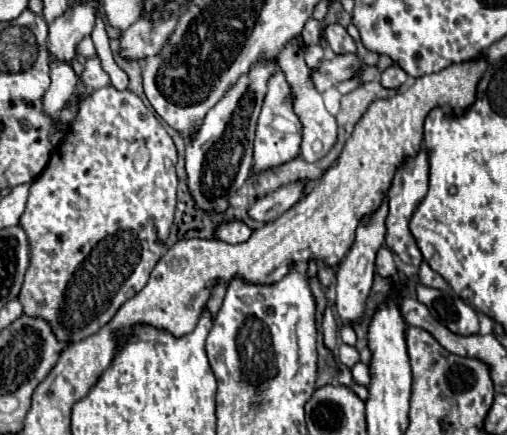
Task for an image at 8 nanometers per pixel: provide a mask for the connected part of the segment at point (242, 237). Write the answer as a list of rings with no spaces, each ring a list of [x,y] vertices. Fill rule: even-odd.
[[[230,220],[230,222],[220,222],[214,230],[214,238],[230,244],[240,244],[250,238],[252,230],[242,222],[242,220]]]

